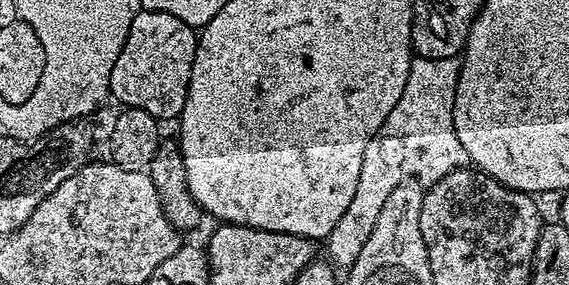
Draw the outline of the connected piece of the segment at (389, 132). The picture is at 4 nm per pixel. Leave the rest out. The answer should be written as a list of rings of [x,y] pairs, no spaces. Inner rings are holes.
[[[413,57],[410,76],[406,76],[406,88],[402,88],[398,104],[394,104],[382,128],[378,128],[370,144],[366,144],[366,156],[362,156],[362,172],[358,172],[354,200],[350,200],[346,212],[342,212],[342,220],[334,224],[334,232],[330,232],[326,239],[326,258],[333,267],[347,268],[354,264],[354,260],[358,260],[358,252],[366,248],[366,240],[370,240],[370,232],[374,232],[382,204],[386,204],[390,192],[394,192],[398,184],[409,180],[431,184],[440,177],[442,171],[449,174],[469,165],[466,148],[462,148],[459,143],[452,120],[459,75],[459,57]]]

